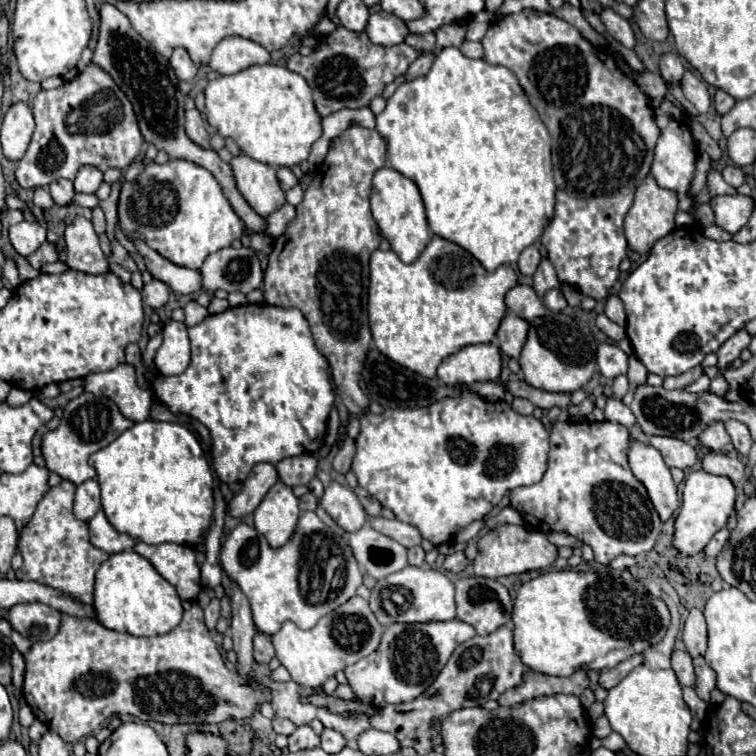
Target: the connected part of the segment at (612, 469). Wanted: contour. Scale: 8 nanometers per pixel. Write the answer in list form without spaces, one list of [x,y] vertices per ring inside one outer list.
[[[555,422],[551,426],[551,452],[549,452],[549,468],[541,482],[511,490],[511,506],[523,516],[523,520],[539,532],[567,532],[585,544],[589,544],[595,552],[595,560],[599,564],[609,564],[621,554],[637,556],[645,554],[655,546],[655,540],[661,532],[661,520],[655,512],[645,486],[633,476],[627,462],[627,442],[629,432],[625,426],[617,426],[615,422]]]

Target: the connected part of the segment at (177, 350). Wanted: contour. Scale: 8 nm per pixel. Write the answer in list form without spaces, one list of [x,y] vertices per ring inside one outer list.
[[[171,320],[163,328],[163,344],[155,354],[155,368],[165,376],[177,376],[189,366],[189,336],[183,322]]]

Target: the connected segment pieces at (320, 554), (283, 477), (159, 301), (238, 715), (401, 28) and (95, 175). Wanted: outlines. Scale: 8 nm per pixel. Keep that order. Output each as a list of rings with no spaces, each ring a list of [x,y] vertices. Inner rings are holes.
[[[303,512],[289,542],[277,550],[269,548],[255,528],[241,522],[221,548],[221,566],[249,598],[255,626],[267,636],[279,632],[287,620],[301,630],[313,628],[321,616],[355,596],[355,590],[363,582],[349,544],[323,524],[315,512]]]
[[[311,454],[293,456],[277,462],[275,470],[279,474],[279,480],[291,488],[299,484],[309,484],[309,480],[315,476],[317,470],[317,458]]]
[[[153,278],[149,284],[143,286],[141,294],[143,294],[143,304],[147,304],[151,308],[161,308],[161,306],[167,304],[169,288],[161,280],[155,280]]]
[[[195,602],[189,610],[185,610],[183,614],[183,620],[181,624],[171,630],[169,634],[165,636],[155,636],[155,638],[137,638],[137,636],[131,636],[131,634],[121,634],[121,632],[113,632],[113,630],[107,630],[103,628],[97,620],[93,618],[79,618],[79,616],[67,616],[67,614],[61,614],[61,626],[59,626],[59,632],[55,638],[51,638],[49,642],[35,642],[25,654],[23,654],[23,660],[25,660],[25,682],[23,682],[23,696],[27,700],[27,704],[31,706],[31,710],[35,712],[35,716],[49,728],[53,730],[55,734],[61,736],[63,742],[79,742],[81,738],[89,736],[93,730],[97,730],[107,718],[111,716],[121,716],[121,714],[131,714],[135,716],[137,720],[143,720],[143,722],[161,722],[161,724],[219,724],[219,722],[225,722],[225,720],[237,720],[237,722],[249,722],[249,718],[259,710],[259,706],[269,700],[271,696],[271,690],[265,688],[265,684],[257,678],[257,676],[243,676],[239,674],[237,670],[229,668],[227,662],[223,660],[217,644],[213,642],[213,638],[209,636],[209,630],[203,622],[203,608]]]
[[[383,10],[373,12],[367,20],[367,36],[373,44],[381,44],[381,46],[401,44],[407,34],[409,30],[405,22],[399,20],[397,16],[391,16],[389,12],[383,12]]]
[[[83,166],[77,172],[77,178],[73,182],[75,182],[75,192],[93,194],[99,188],[99,184],[103,182],[103,172],[93,166]]]

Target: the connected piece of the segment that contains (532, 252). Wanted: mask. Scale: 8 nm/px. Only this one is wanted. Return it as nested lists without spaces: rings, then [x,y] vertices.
[[[527,246],[519,256],[519,272],[525,276],[533,276],[539,262],[541,262],[541,254],[539,254],[537,246]]]

